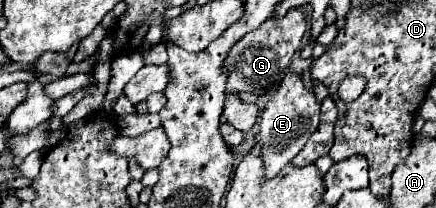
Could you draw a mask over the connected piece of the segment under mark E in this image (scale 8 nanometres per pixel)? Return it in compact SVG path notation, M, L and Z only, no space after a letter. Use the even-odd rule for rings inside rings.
M285 74L281 88L267 102L265 110L259 114L259 132L255 134L255 144L261 142L261 158L265 164L265 178L273 178L285 164L289 164L299 150L309 140L311 132L319 126L319 102L315 102L313 92L305 90L297 74Z

